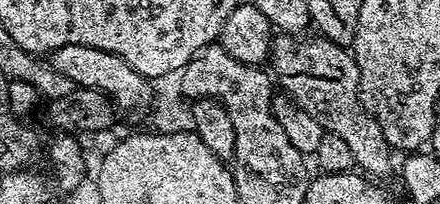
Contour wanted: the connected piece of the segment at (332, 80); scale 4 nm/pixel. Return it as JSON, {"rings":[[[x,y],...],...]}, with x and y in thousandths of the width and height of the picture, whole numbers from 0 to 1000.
{"rings":[[[639,162],[618,196],[616,348],[636,441],[661,471],[689,554],[707,554],[741,647],[780,672],[795,716],[805,804],[827,853],[852,877],[884,863],[898,828],[898,760],[861,603],[820,505],[811,304],[786,235],[750,191],[693,186]]]}

